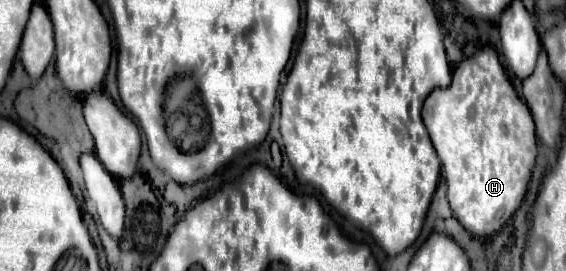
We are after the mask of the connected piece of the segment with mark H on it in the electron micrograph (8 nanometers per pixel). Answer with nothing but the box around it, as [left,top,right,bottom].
[423,46,537,236]

